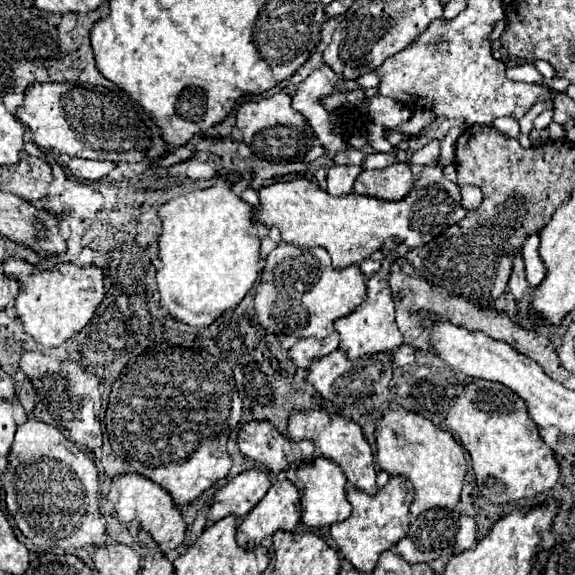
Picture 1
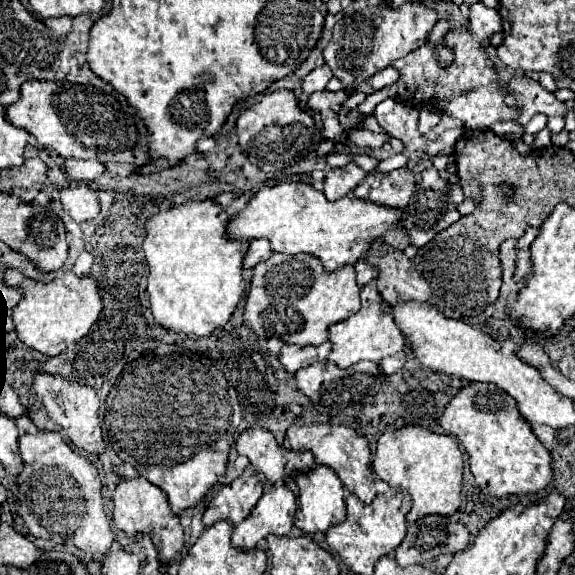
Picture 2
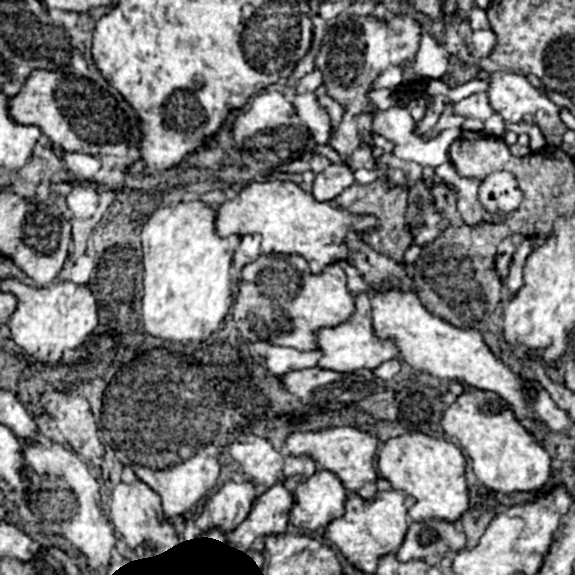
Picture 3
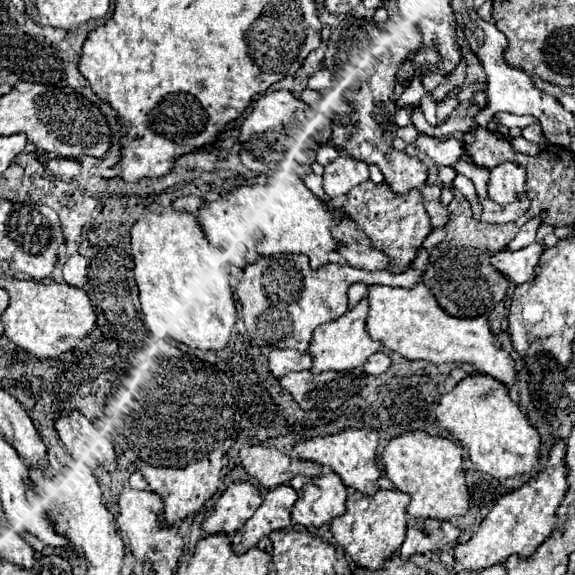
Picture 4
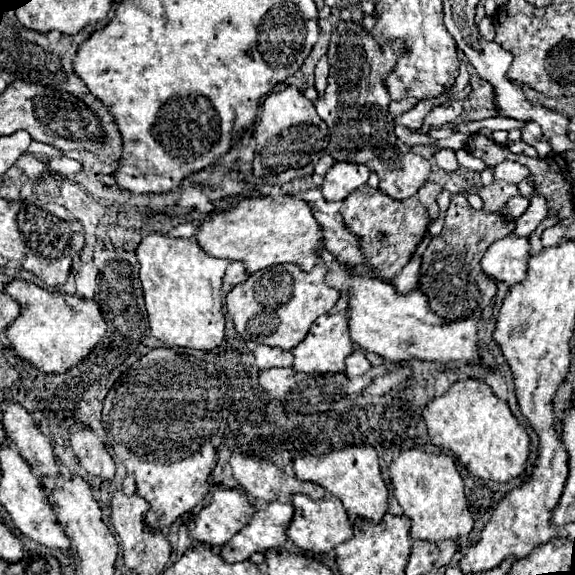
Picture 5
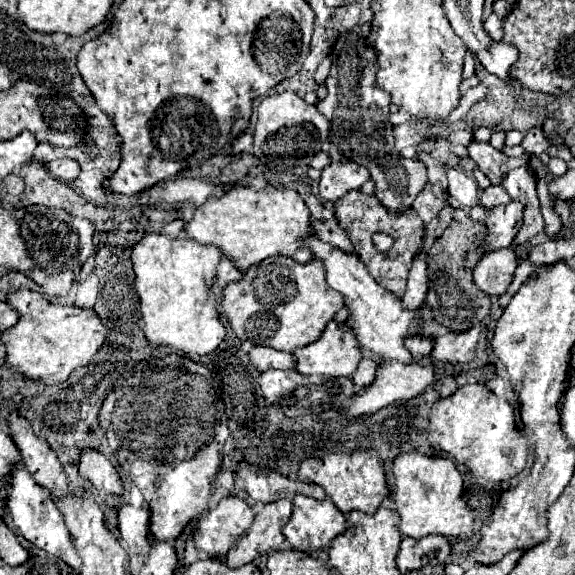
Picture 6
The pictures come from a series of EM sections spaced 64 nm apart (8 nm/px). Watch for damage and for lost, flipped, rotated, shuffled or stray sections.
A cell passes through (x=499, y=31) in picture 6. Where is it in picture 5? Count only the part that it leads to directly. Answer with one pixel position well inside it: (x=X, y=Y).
(x=487, y=27)

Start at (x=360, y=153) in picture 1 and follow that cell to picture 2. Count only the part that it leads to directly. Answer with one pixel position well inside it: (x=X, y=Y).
(x=338, y=160)

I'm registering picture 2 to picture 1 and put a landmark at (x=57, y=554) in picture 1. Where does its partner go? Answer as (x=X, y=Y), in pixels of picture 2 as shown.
(x=64, y=551)

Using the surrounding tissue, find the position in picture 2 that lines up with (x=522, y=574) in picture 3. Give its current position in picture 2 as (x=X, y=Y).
(x=516, y=572)

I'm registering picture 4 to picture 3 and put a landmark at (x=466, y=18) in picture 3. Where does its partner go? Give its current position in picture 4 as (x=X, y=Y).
(x=471, y=10)

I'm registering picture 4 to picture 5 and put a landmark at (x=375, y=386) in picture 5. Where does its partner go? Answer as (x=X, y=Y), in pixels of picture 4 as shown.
(x=387, y=383)

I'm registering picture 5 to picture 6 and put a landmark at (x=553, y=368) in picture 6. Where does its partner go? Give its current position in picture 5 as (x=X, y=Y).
(x=552, y=361)

